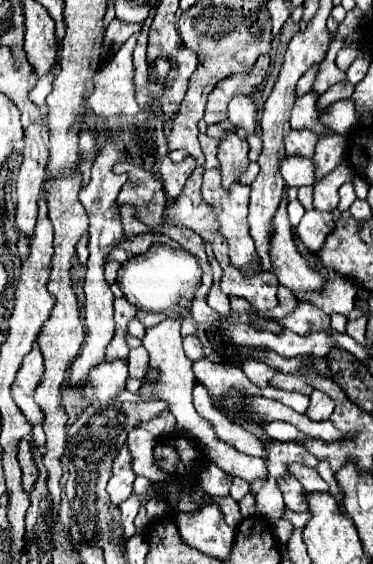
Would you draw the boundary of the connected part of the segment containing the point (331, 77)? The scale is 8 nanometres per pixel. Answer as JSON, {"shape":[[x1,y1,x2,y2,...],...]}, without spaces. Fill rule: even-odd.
{"shape":[[334,40,334,44,332,44,330,50,328,50,326,60,318,66,318,72,316,72,316,78,314,78,314,86,312,86,312,90,314,90,318,96,324,94,332,84,336,84,336,82,340,82,340,80,346,78,344,72,338,70,338,66,334,64,336,52,338,52,342,46,344,46,344,40]]}

